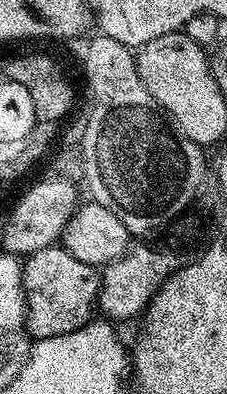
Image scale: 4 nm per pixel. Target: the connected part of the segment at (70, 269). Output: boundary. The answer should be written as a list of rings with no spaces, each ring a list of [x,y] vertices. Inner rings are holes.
[[[56,243],[30,254],[23,264],[28,334],[35,339],[49,339],[85,327],[96,316],[100,284],[100,270],[89,263],[81,263],[81,259],[73,259],[62,244]]]

